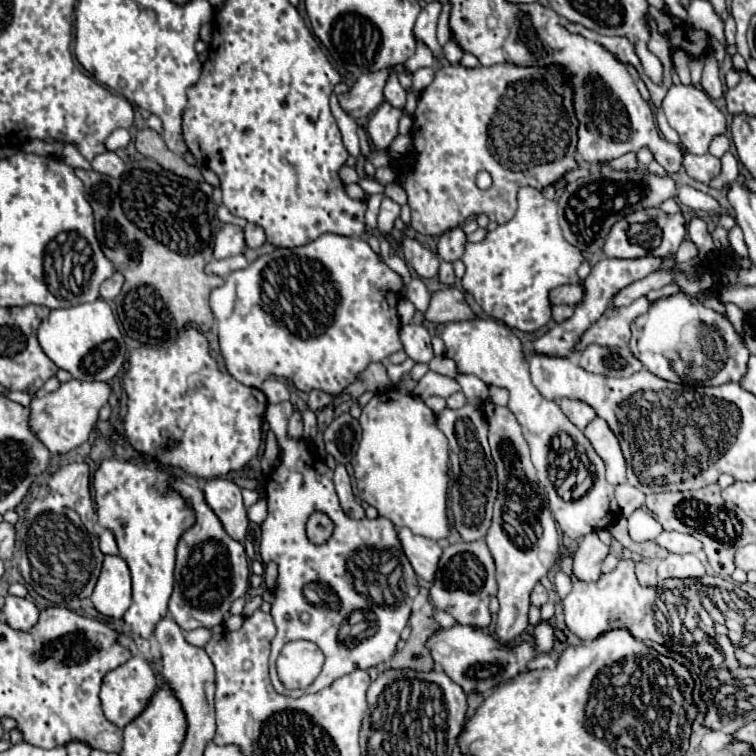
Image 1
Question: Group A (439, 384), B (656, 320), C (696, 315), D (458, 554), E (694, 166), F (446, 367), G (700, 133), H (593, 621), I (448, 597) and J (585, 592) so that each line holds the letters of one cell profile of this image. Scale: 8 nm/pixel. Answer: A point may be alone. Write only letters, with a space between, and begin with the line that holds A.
A
B C
D I
E
F
G
H J

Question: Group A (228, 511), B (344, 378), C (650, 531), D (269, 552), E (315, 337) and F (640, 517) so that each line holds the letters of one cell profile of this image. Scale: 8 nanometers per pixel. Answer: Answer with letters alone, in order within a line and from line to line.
A
B E
C F
D

